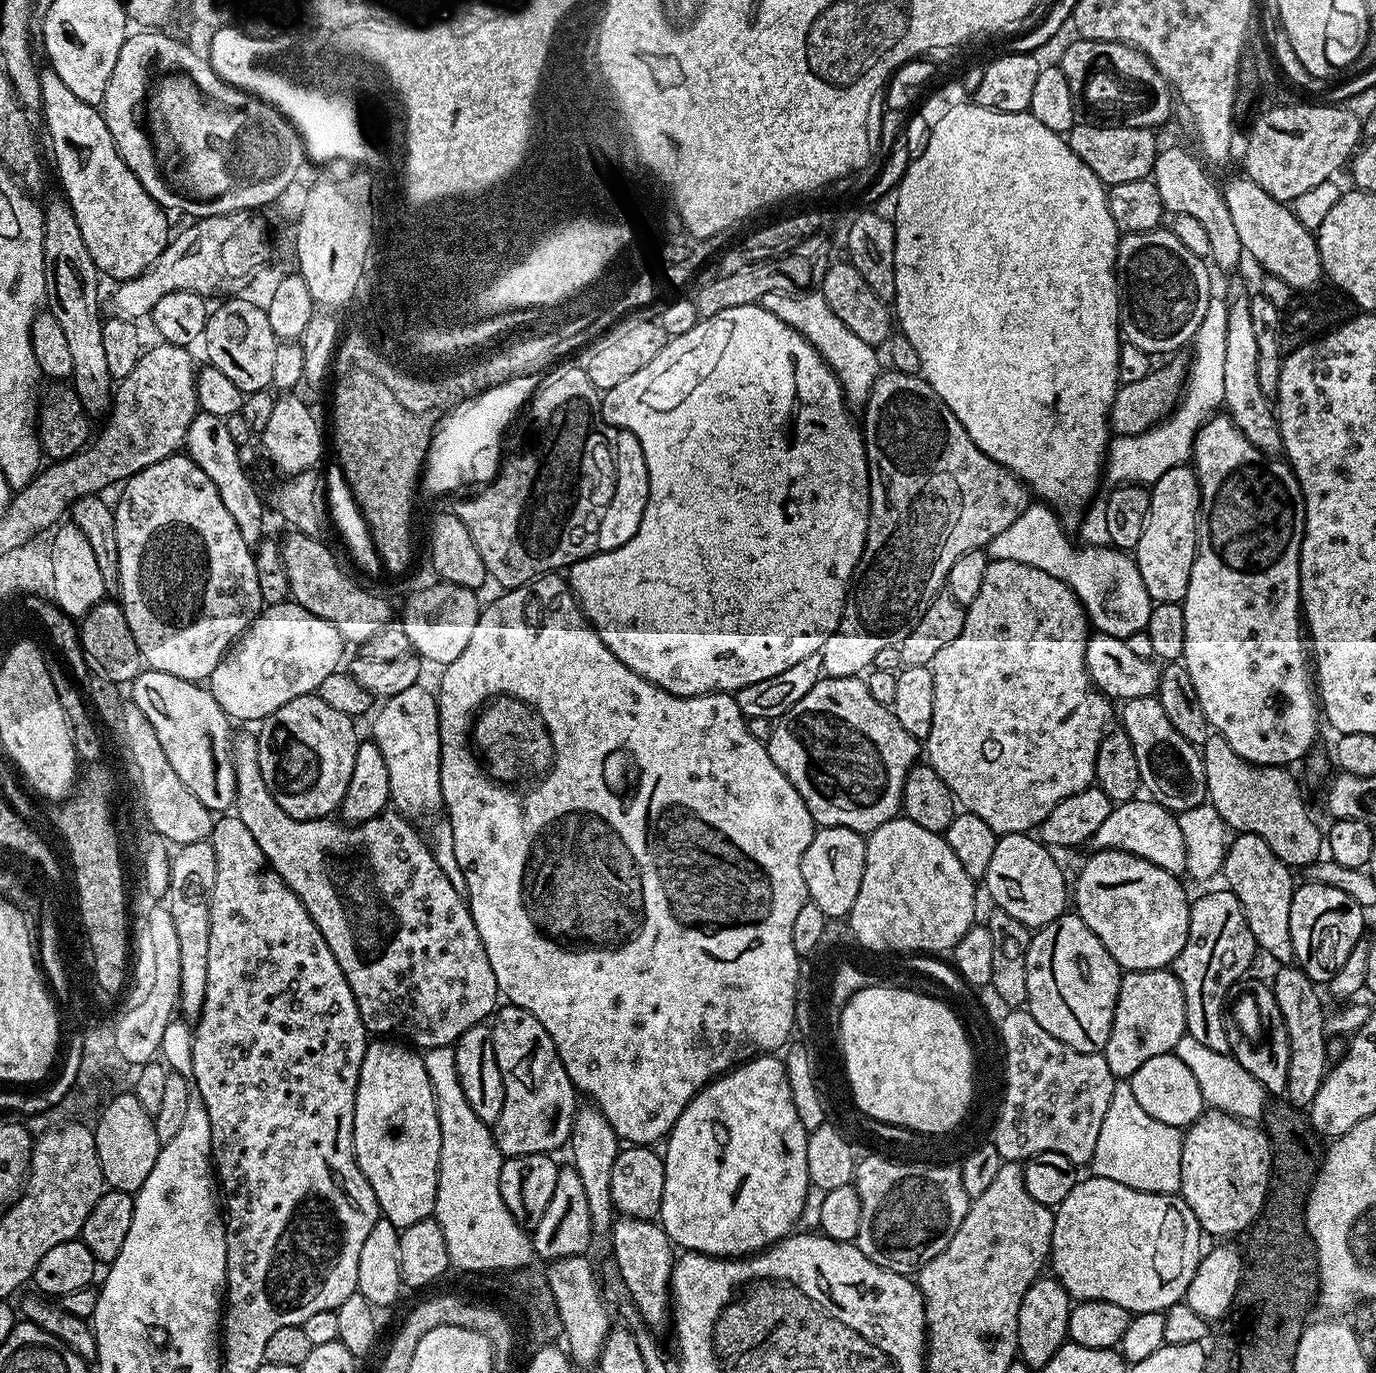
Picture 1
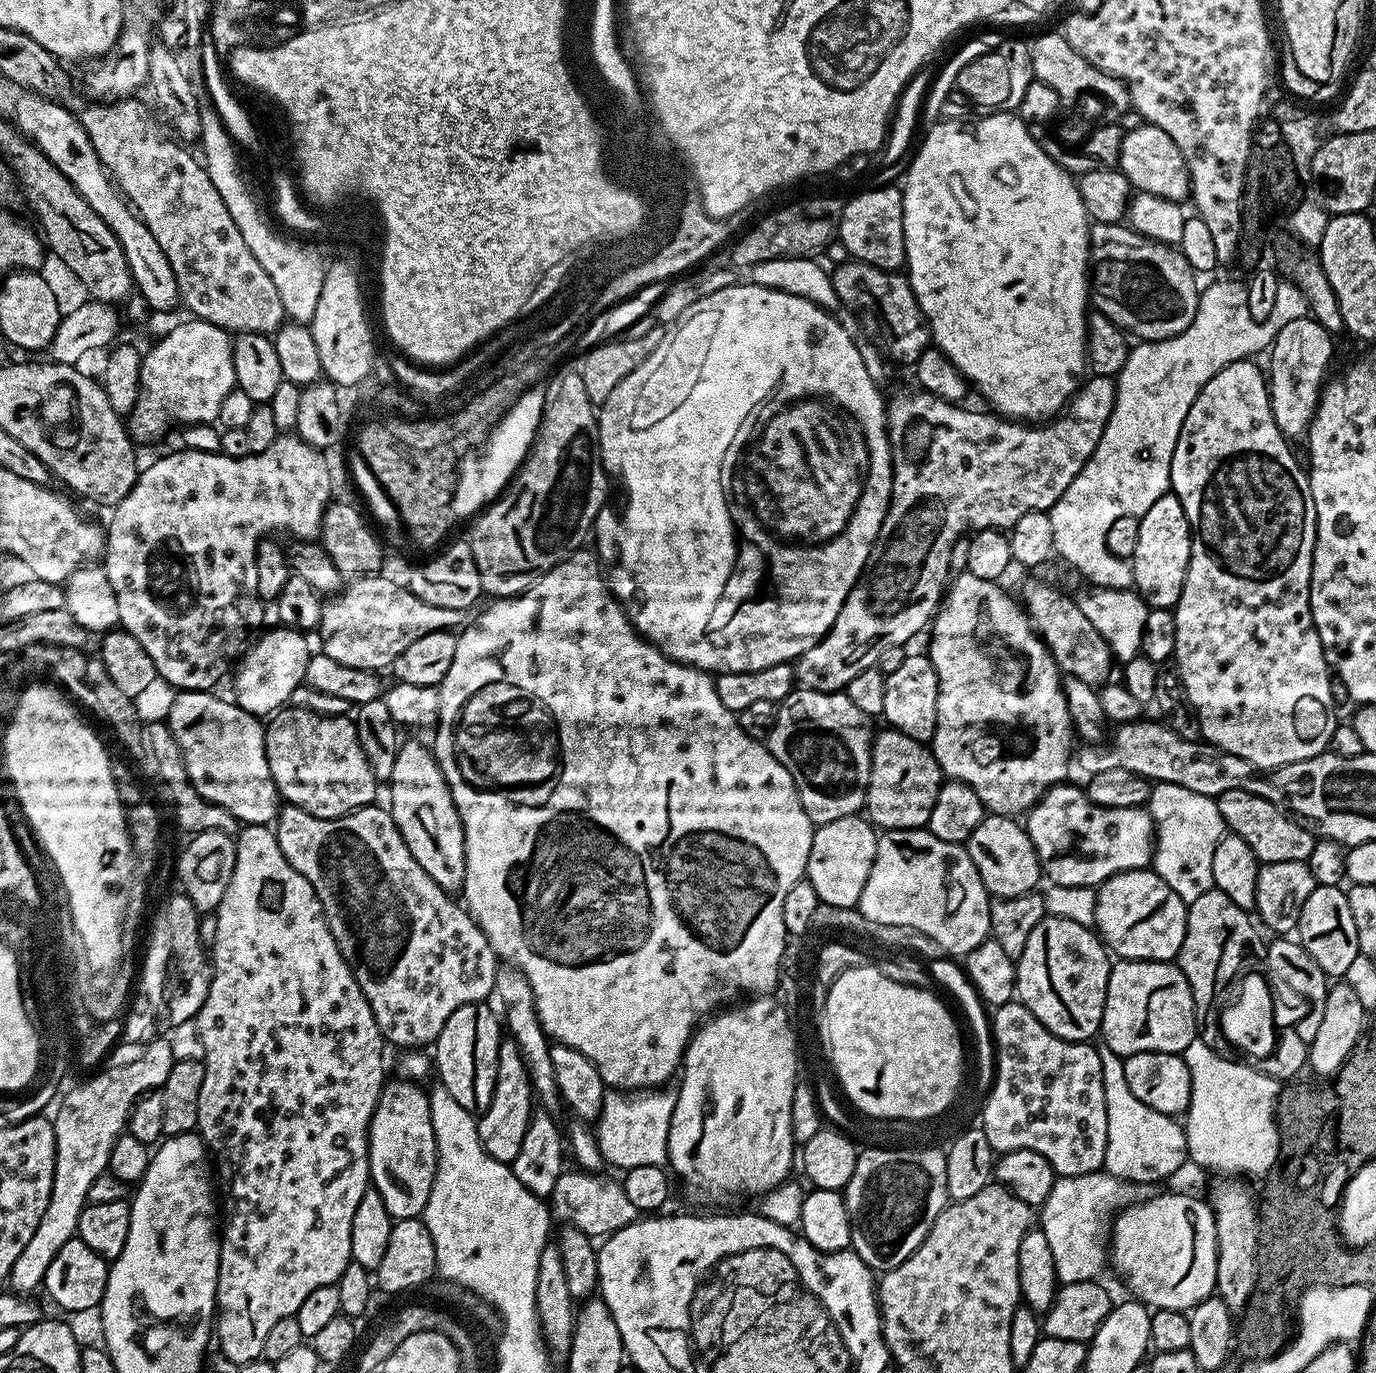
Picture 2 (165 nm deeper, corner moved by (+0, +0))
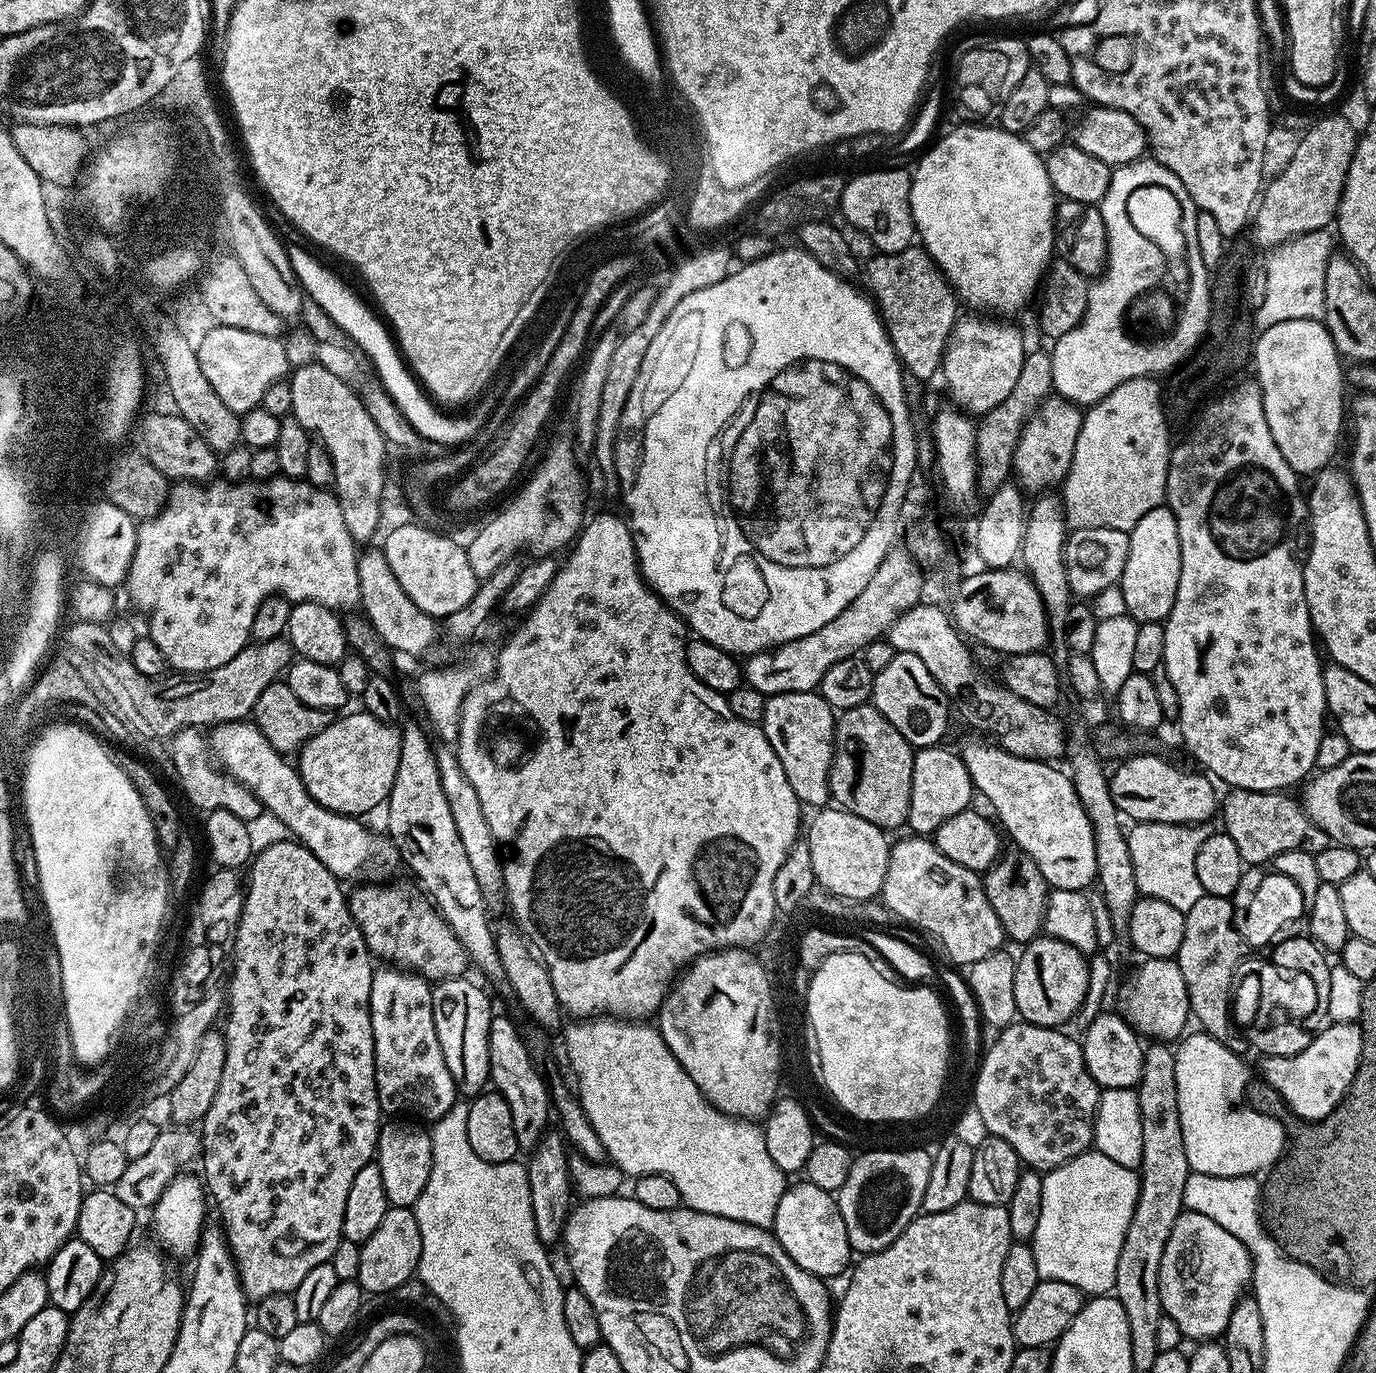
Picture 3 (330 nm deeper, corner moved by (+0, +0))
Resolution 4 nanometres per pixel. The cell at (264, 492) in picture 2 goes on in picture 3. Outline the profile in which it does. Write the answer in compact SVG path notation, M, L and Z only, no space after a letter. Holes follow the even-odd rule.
M276 475L271 480L249 479L247 482L229 482L223 478L215 482L176 482L171 485L168 500L157 516L139 521L136 530L136 545L129 564L126 579L128 596L132 604L140 612L148 612L147 639L162 650L162 658L169 669L176 674L199 674L209 672L218 666L226 666L230 658L234 658L250 643L254 614L258 614L258 606L268 596L285 596L293 604L302 602L318 602L333 610L356 610L361 607L358 582L358 544L352 539L350 530L346 530L346 518L342 518L342 506L335 495L327 488L316 488L301 478L290 480L287 476Z

